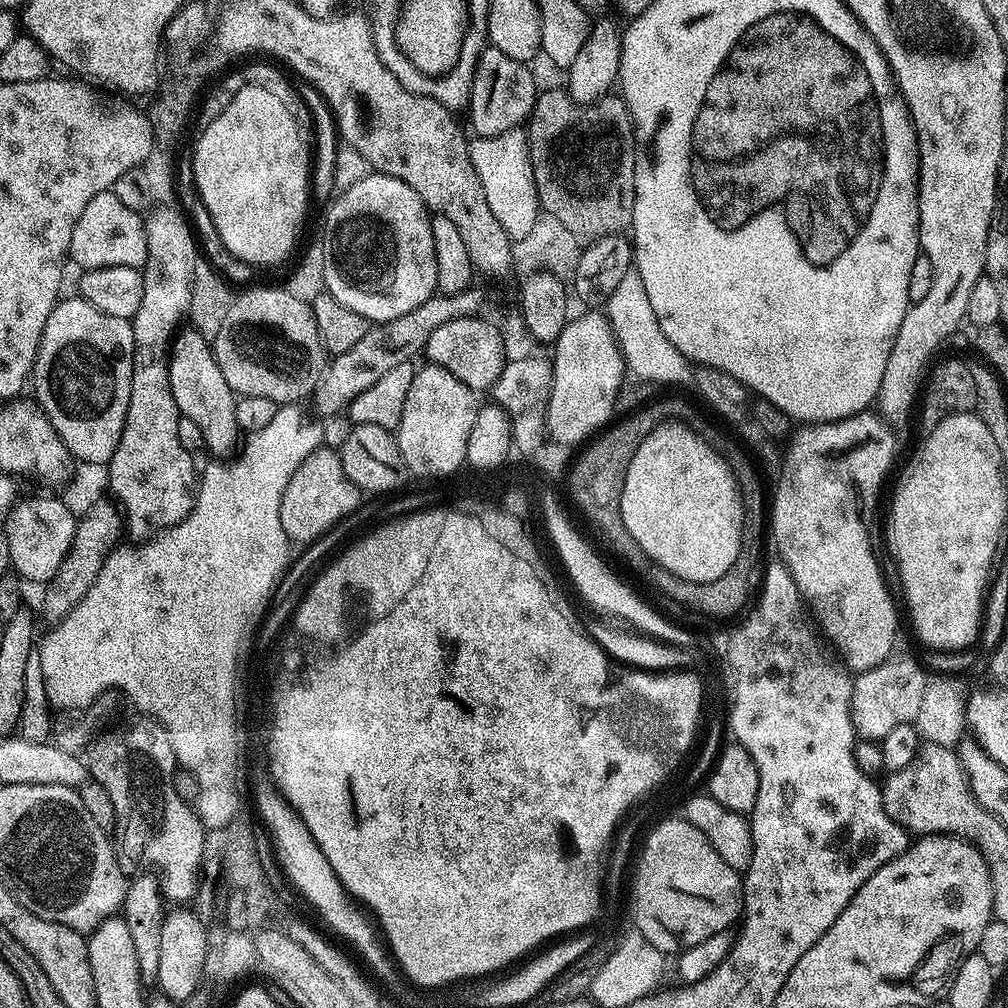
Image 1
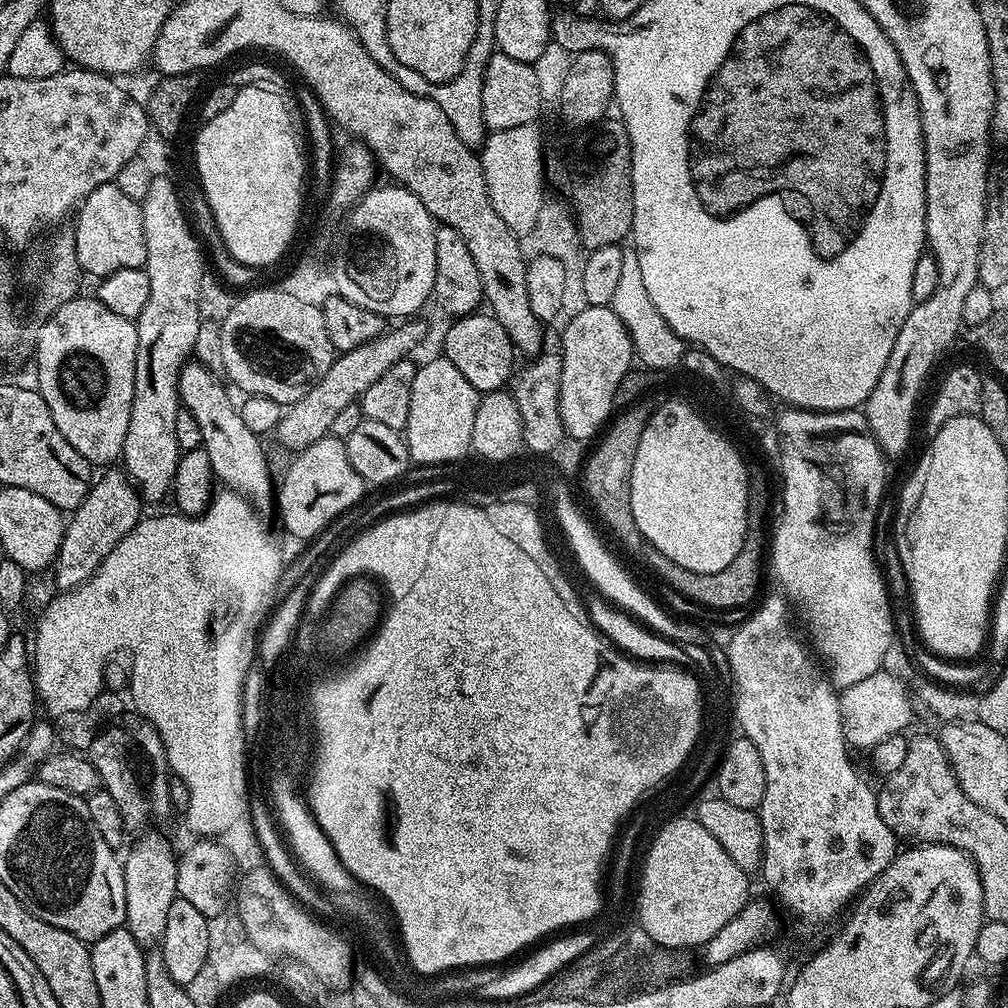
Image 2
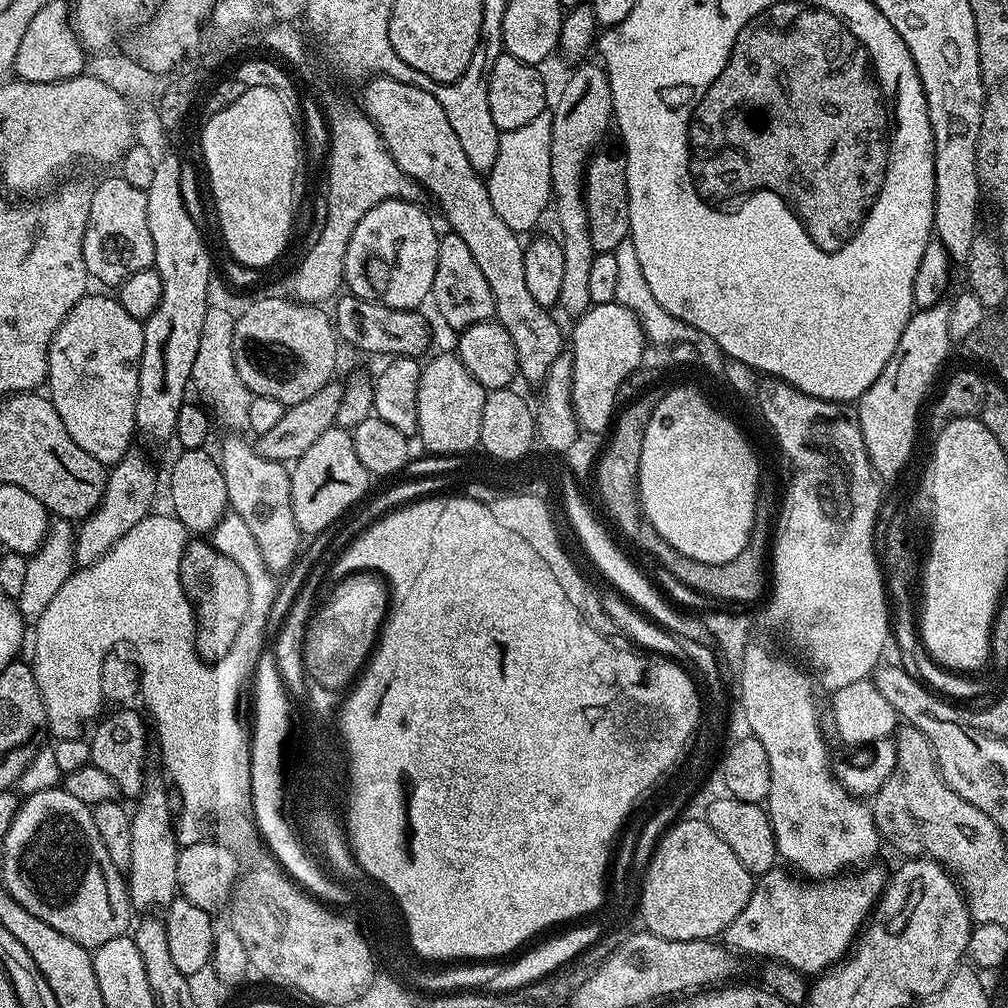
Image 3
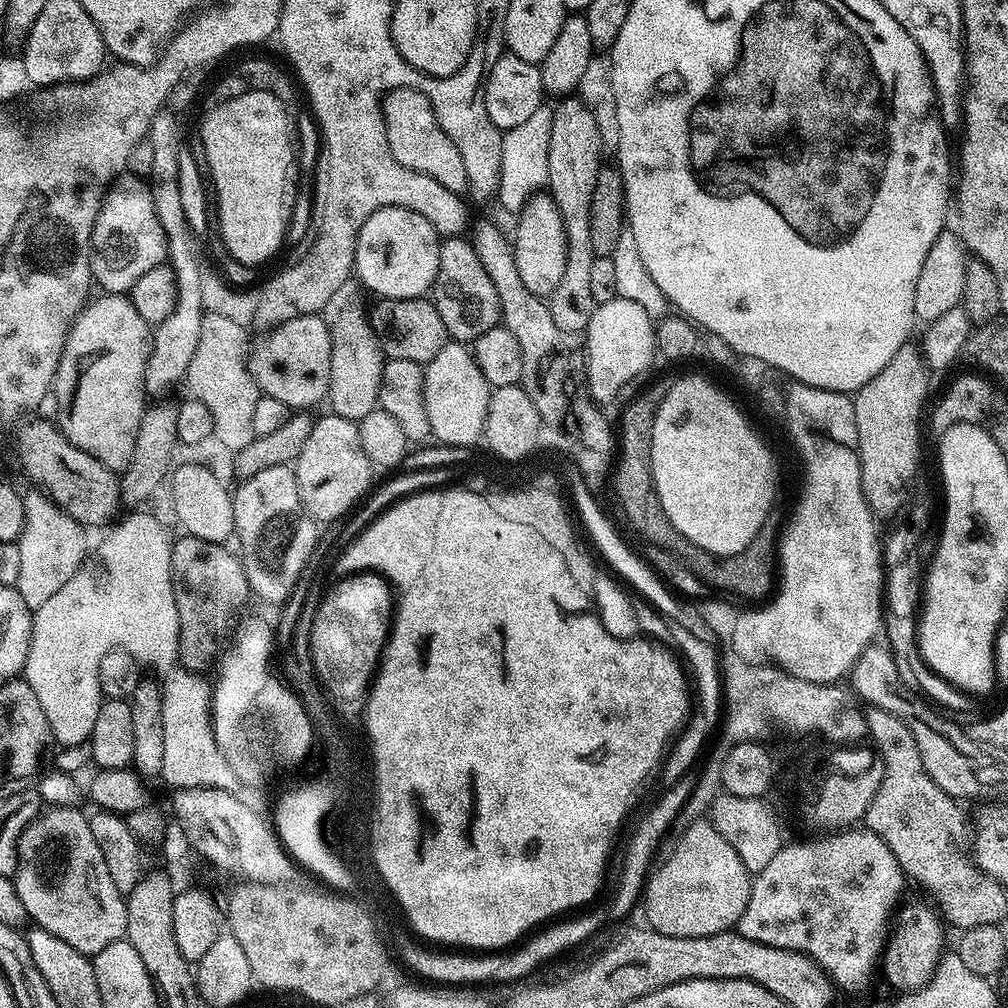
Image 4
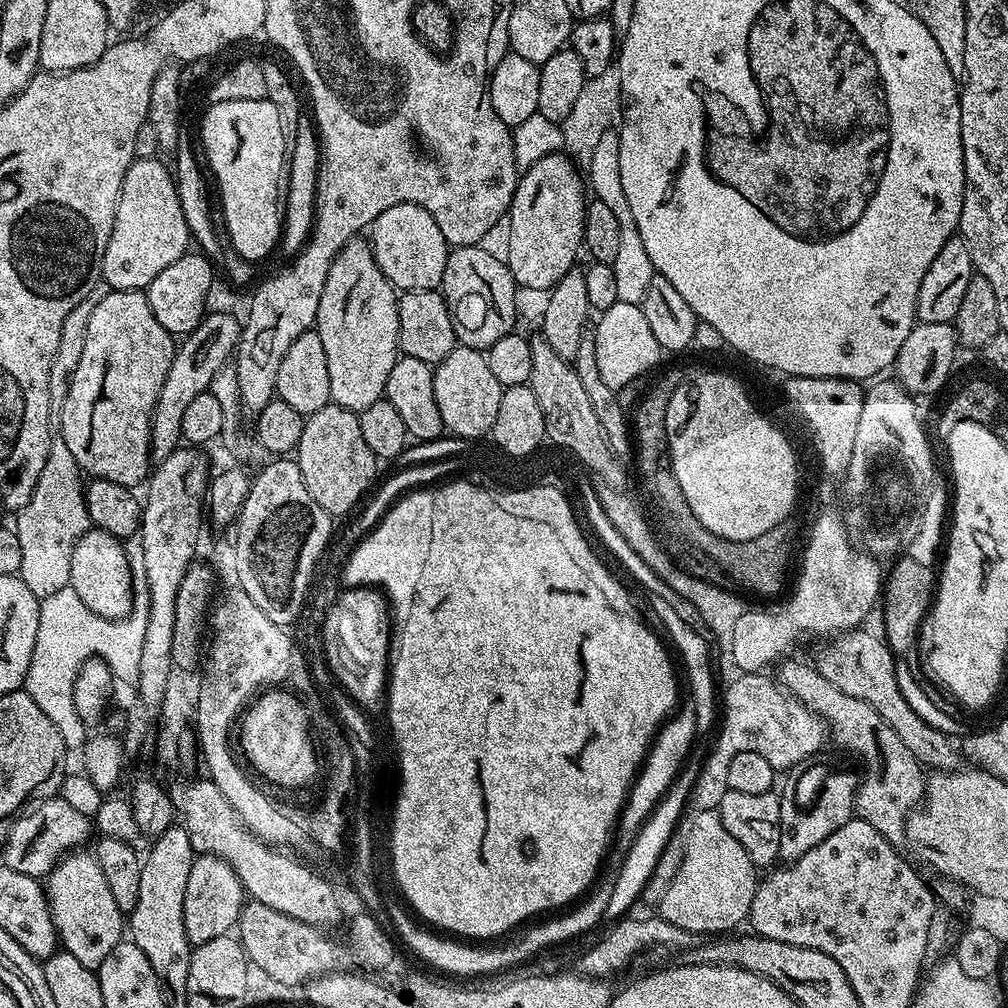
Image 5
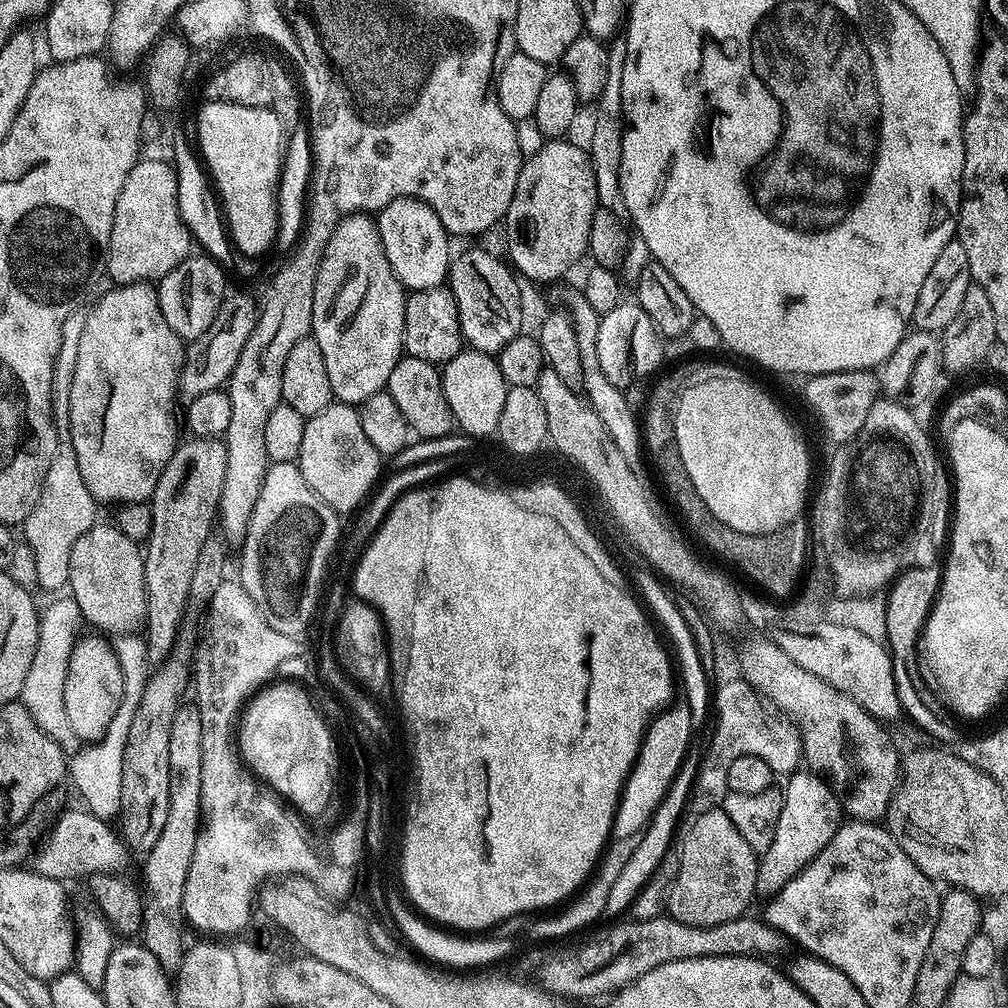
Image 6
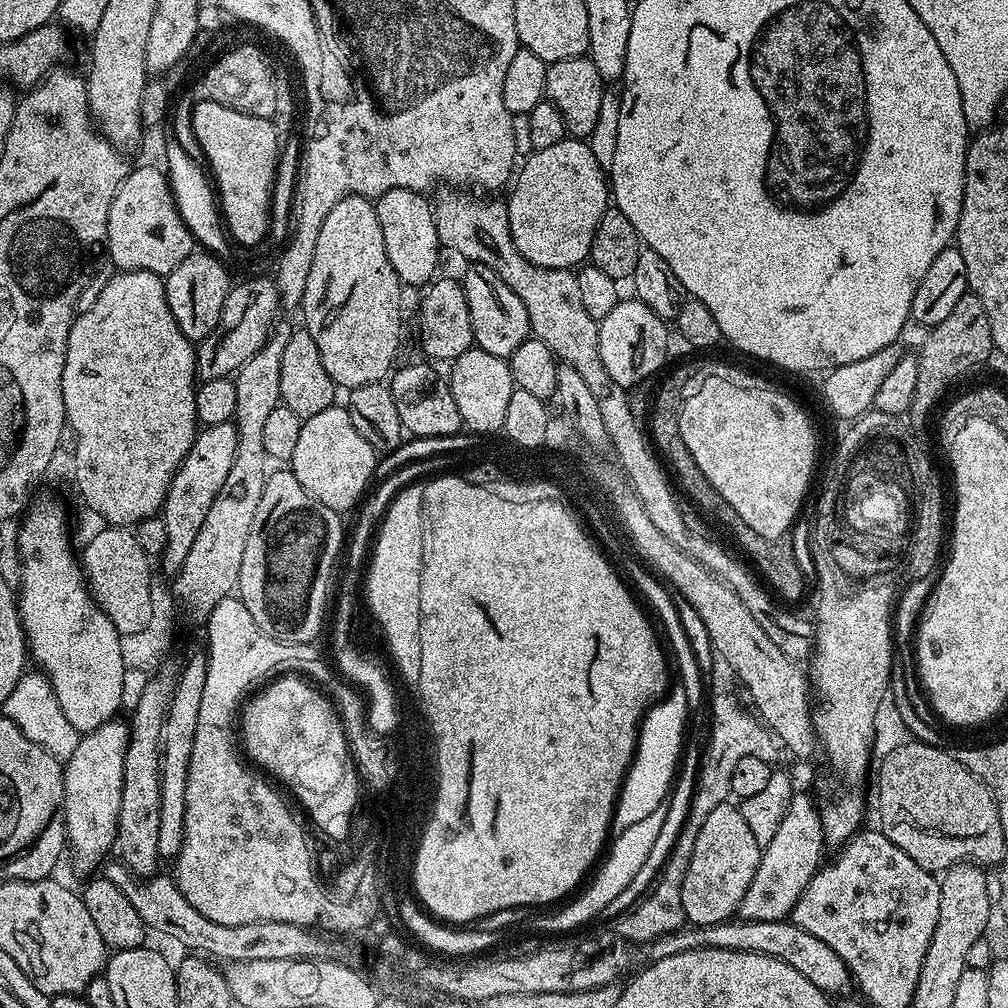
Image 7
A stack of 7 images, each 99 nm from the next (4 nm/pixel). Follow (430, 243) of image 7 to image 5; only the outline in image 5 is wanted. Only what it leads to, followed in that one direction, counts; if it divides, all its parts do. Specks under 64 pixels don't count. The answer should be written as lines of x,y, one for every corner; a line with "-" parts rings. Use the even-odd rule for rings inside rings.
399,204
390,206
390,210
382,210
378,218
370,226
370,243
372,253
386,278
397,290
439,289
444,283
444,271
450,245
442,238
442,230
438,230
438,222
430,218
426,210
417,204

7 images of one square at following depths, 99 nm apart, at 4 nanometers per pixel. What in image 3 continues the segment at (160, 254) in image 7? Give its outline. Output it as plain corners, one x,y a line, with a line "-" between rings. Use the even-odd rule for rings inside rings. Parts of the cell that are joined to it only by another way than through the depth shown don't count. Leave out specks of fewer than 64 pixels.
113,174
109,180
92,189
90,218
86,222
82,254
86,270
93,281
118,286
130,274
153,267
156,262
154,238
150,238
150,222
146,214
146,191
130,186
124,177

